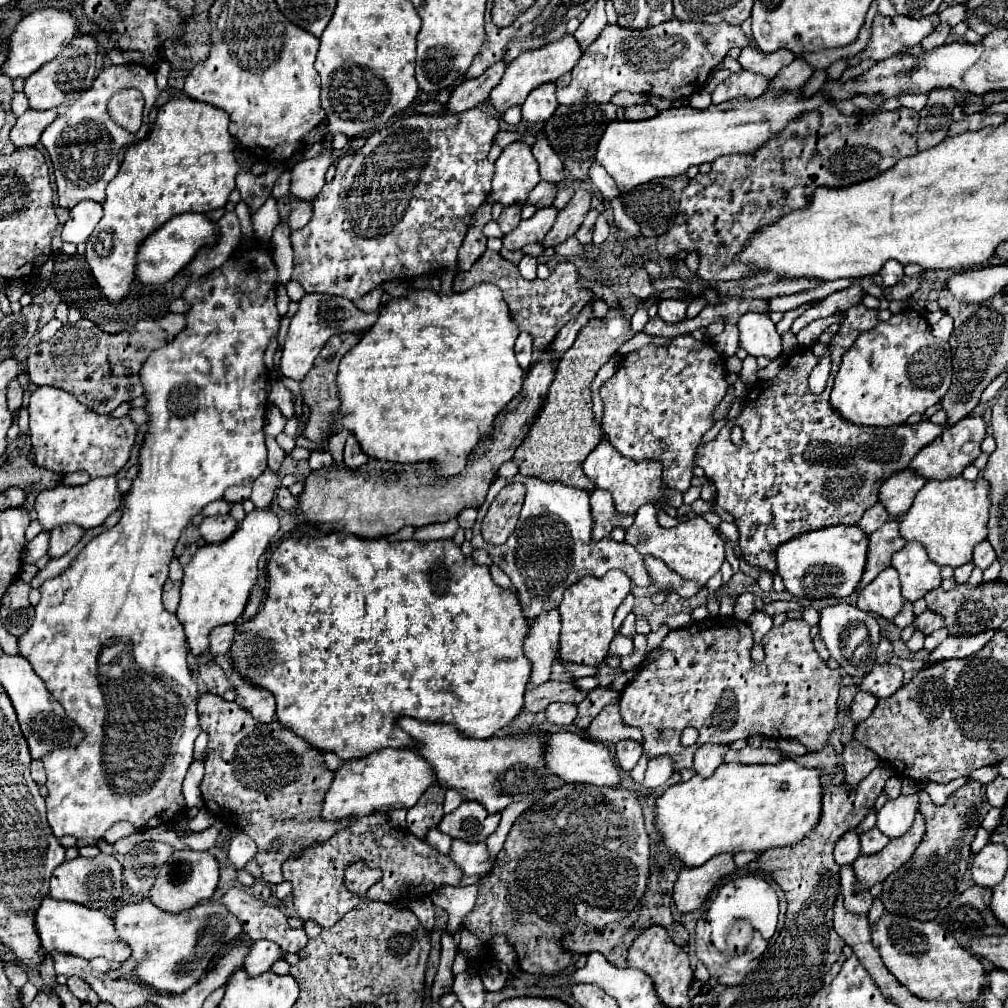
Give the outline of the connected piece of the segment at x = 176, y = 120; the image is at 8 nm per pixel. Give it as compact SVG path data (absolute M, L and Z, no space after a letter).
M176 96L160 106L150 136L132 144L126 150L118 174L110 180L110 186L106 188L104 216L86 244L86 260L106 298L116 302L128 294L134 280L138 244L156 228L160 228L168 218L182 212L210 212L216 208L224 208L230 192L234 190L236 172L238 162L234 156L234 138L228 132L228 114L224 110L218 110L210 104L194 102L194 98L186 96Z

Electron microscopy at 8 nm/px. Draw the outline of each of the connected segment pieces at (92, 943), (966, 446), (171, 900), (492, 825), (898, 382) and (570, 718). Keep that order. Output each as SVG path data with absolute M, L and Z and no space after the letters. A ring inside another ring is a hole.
M46 896L42 904L38 906L34 914L34 928L38 930L42 946L52 952L70 952L82 958L94 958L94 956L104 956L108 960L118 960L124 962L130 958L130 948L128 944L122 944L114 932L112 918L104 910L92 910L74 902L64 902L64 900L50 900Z
M980 416L976 418L964 418L954 426L948 426L944 430L944 436L936 438L930 446L922 448L910 462L910 470L922 476L924 480L948 480L960 476L960 472L974 462L974 458L980 454L980 442L986 436L986 424Z
M176 850L172 854L172 858L168 860L168 864L158 872L154 886L148 892L148 898L162 910L166 912L180 912L180 910L188 910L192 908L196 902L200 900L208 900L212 898L214 890L218 886L218 862L210 852L192 852L192 850ZM178 860L188 862L190 864L190 874L186 880L178 880L178 876L174 876L174 864L178 864Z
M464 802L442 818L438 830L464 842L484 842L498 828L498 822L500 814L488 814L478 802Z
M914 308L894 314L888 322L880 322L874 330L862 334L854 346L844 354L840 370L834 378L830 404L844 420L860 426L898 426L912 414L924 414L926 408L940 402L952 384L952 354L948 342L938 342L932 336L930 324Z
M550 704L546 708L546 718L550 724L556 724L556 726L570 726L576 718L576 704Z

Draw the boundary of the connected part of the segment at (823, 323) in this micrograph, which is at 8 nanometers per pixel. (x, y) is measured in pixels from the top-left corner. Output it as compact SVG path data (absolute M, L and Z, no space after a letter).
M840 314L812 321L796 335L799 346L802 348L812 347L826 328L835 323L840 323Z

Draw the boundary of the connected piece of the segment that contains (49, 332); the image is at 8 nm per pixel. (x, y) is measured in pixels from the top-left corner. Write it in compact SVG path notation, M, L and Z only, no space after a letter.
M52 318L48 324L44 324L44 328L38 332L38 336L40 336L40 340L42 342L46 342L46 340L50 340L54 334L56 334L56 330L60 330L60 326L62 326L62 322L58 322L56 318Z

